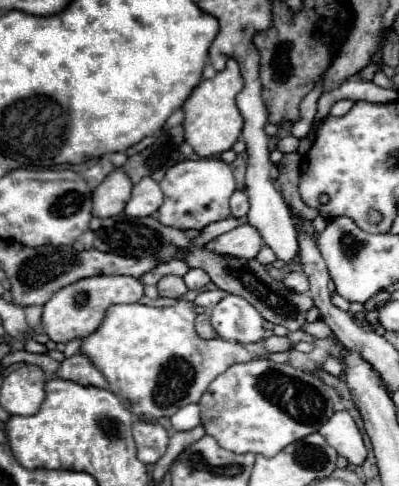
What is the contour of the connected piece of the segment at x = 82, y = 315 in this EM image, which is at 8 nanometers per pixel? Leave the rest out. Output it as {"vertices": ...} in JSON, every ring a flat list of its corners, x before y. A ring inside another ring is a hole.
{"vertices":[[100,275,80,279,68,287,62,287,52,295,52,299,44,305,42,327,46,335,54,343,68,343,76,337,88,337,102,323,104,313,110,305,116,303,136,303,144,295,144,285,134,277,116,277,116,275]]}

